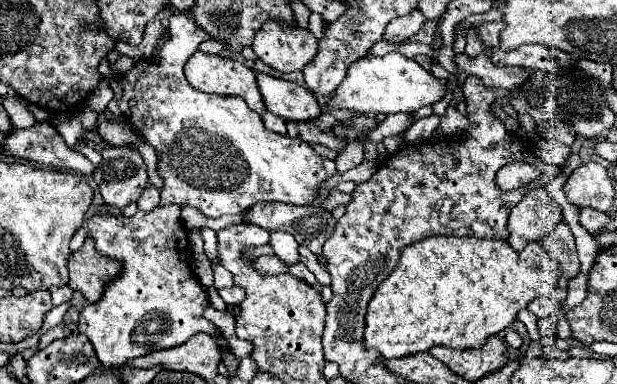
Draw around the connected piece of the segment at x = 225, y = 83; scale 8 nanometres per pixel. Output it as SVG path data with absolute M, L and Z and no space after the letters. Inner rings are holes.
M195 51L193 57L191 57L191 59L187 61L187 65L185 65L185 77L187 77L187 81L189 81L195 89L199 89L199 91L203 91L203 93L225 95L225 97L231 97L231 95L243 97L243 99L247 101L247 105L249 105L255 113L263 115L263 113L267 111L267 109L265 109L265 103L263 103L263 97L261 97L261 93L259 93L259 87L257 87L257 83L255 83L255 73L253 73L249 67L245 67L243 63L239 63L239 61L223 59L223 57L219 57L219 55L205 55L205 53L201 53L201 51Z

